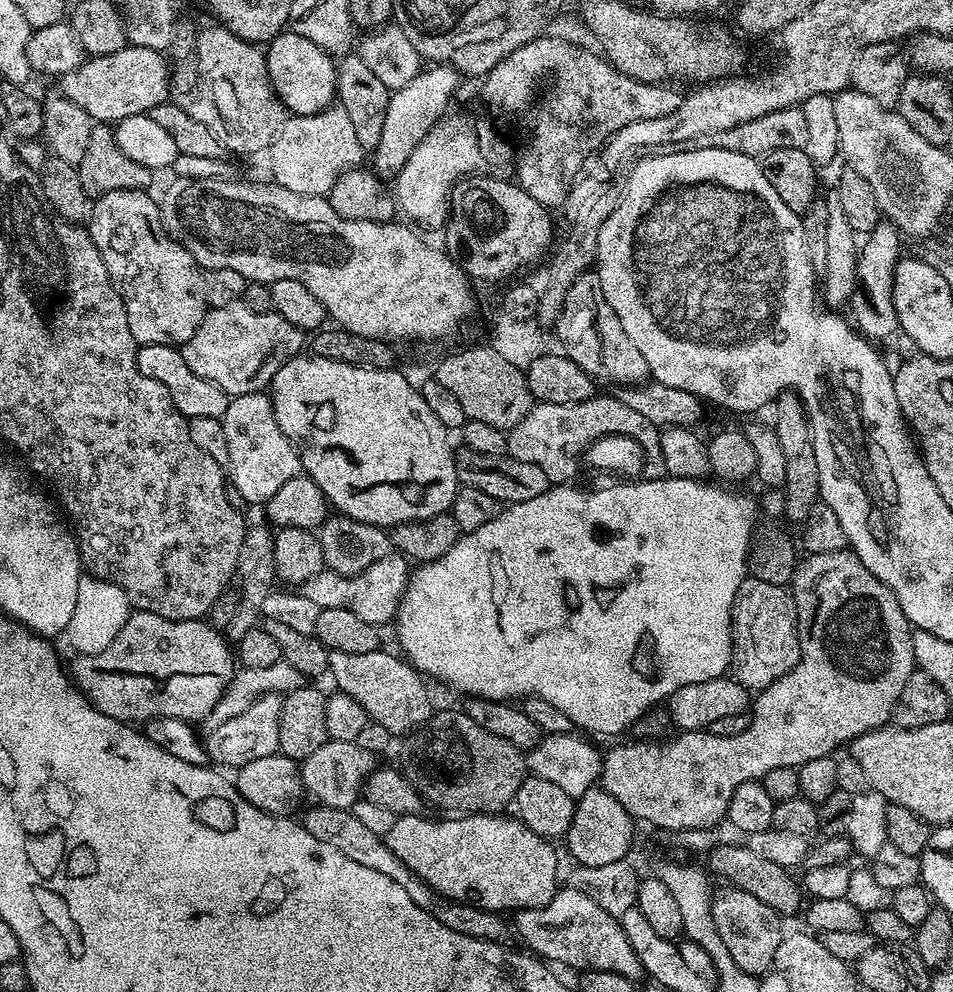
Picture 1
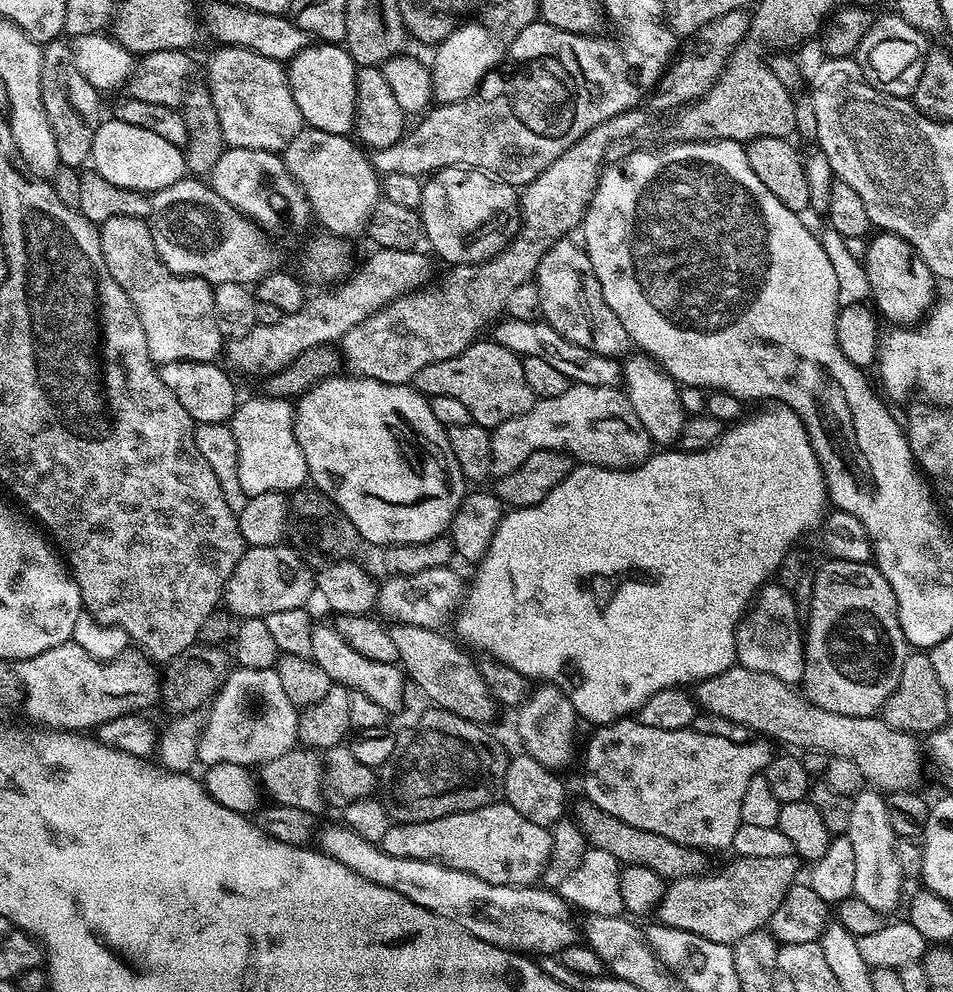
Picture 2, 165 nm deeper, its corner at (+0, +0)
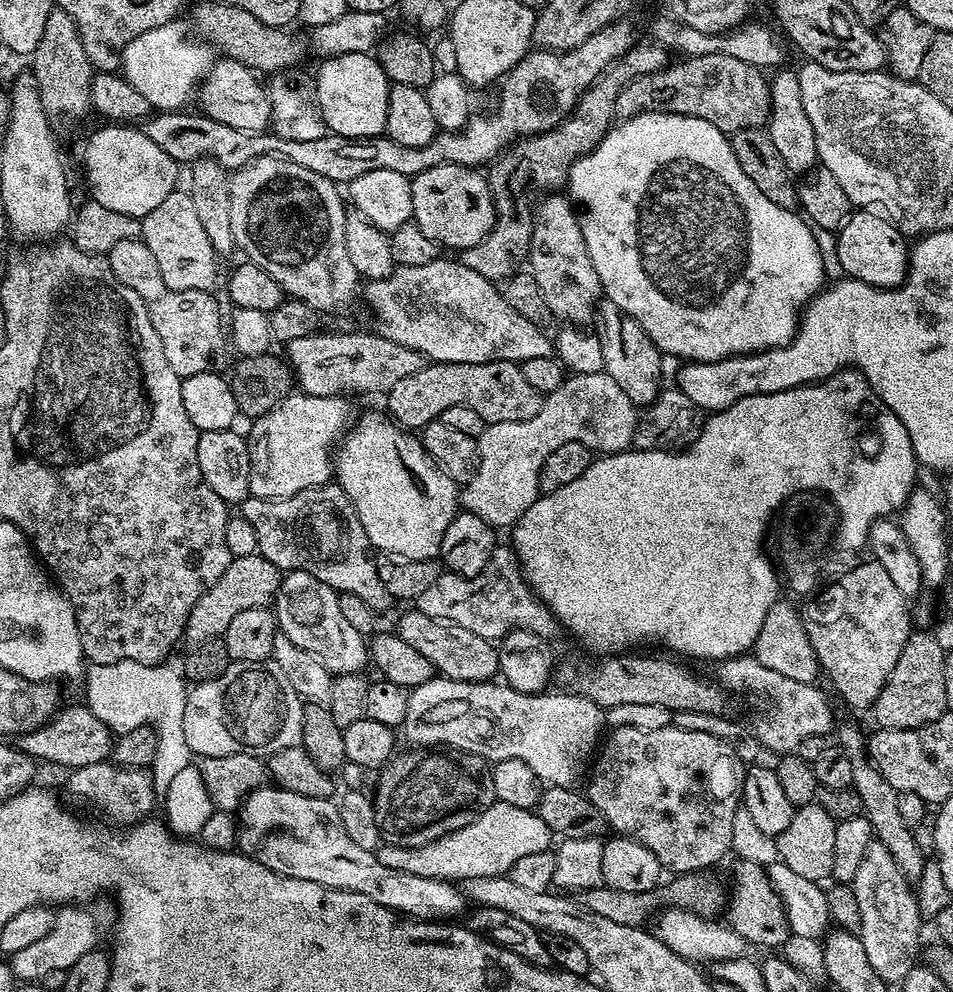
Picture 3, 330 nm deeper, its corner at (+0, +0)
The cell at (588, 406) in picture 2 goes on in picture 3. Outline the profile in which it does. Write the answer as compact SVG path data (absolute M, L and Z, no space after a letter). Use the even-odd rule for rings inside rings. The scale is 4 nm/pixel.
M582 373L580 375L569 375L558 386L558 390L547 393L544 396L542 406L534 418L526 418L522 422L498 422L485 427L484 433L478 438L480 446L480 465L470 478L470 482L463 485L462 504L465 509L497 530L507 529L515 524L518 518L533 504L540 492L540 471L542 462L550 458L558 446L566 442L582 442L586 447L591 448L596 454L615 454L627 452L633 447L632 439L636 433L636 421L638 419L637 405L633 404L630 398L626 398L622 386L614 382L608 373Z

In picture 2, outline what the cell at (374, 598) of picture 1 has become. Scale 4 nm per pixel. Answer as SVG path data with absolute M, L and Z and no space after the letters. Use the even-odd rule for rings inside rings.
M455 567L422 570L422 574L413 576L388 576L385 584L378 588L378 604L385 608L395 621L413 624L423 628L443 629L448 619L457 615L458 609L465 603L466 586L464 580L455 572Z

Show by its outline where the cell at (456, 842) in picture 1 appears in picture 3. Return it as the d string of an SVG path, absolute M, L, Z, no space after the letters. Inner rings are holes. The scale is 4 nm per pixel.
M497 800L481 816L472 816L469 821L469 824L464 824L461 828L456 828L453 832L430 841L429 844L420 844L417 848L407 848L404 842L381 843L375 851L378 862L382 862L382 866L390 866L390 870L402 870L408 874L418 874L422 878L463 882L470 878L505 875L514 866L514 862L526 858L526 854L549 851L554 844L554 833L548 829L546 822L542 822L539 811L510 806L510 802Z

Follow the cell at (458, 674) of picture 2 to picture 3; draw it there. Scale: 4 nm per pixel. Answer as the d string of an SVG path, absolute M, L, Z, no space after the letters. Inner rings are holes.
M335 483L319 484L302 490L290 498L263 500L249 495L238 508L239 515L254 526L258 538L257 553L264 556L281 573L314 574L318 582L326 582L336 593L352 593L378 614L394 604L390 590L378 578L378 566L370 538L358 522L358 514L350 498Z

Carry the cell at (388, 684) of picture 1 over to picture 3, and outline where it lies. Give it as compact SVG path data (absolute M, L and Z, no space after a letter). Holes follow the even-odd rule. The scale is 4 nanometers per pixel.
M287 573L281 579L280 589L276 591L274 611L276 626L282 635L290 638L294 646L302 646L302 650L314 654L314 658L318 658L318 662L322 662L322 666L326 666L333 677L345 676L351 672L360 674L365 671L364 667L369 667L366 637L354 630L350 622L346 622L338 593L326 586L326 582L318 582L314 574Z

